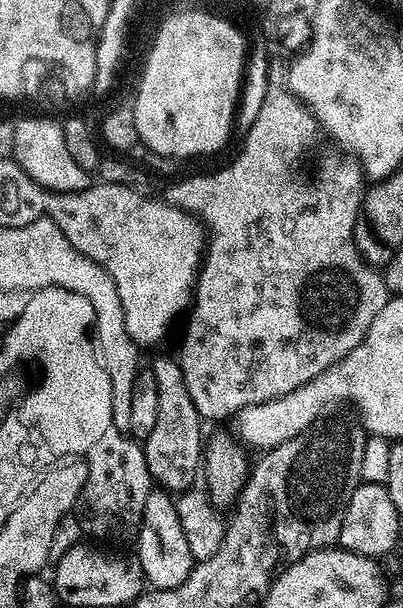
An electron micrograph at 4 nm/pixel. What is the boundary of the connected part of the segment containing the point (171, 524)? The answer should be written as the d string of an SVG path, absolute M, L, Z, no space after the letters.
M160 488L149 491L147 504L143 504L143 520L135 535L136 542L135 556L143 568L146 583L152 589L179 588L179 584L187 580L195 560L191 556L191 547L187 545L187 536L183 536L183 528L179 525L177 503L170 491Z

